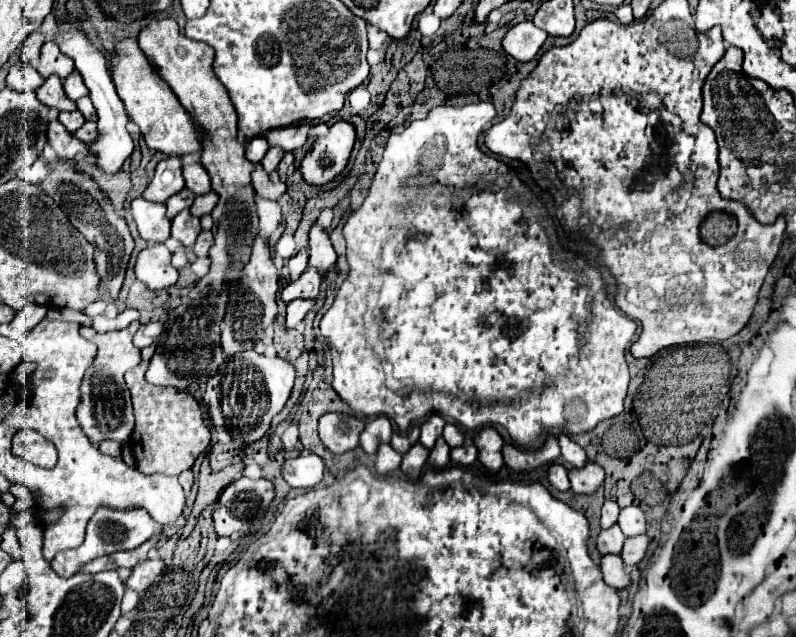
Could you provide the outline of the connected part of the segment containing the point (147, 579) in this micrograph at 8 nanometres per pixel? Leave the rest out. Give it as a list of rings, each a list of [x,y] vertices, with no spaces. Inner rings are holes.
[[[147,559],[147,561],[139,563],[133,569],[133,573],[131,573],[129,581],[127,581],[127,587],[131,587],[133,591],[145,591],[145,589],[149,589],[149,585],[163,571],[163,567],[165,567],[165,563],[161,559],[155,559],[155,561]]]

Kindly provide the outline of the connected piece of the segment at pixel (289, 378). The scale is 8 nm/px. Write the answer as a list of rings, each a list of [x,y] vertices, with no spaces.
[[[255,349],[231,355],[219,365],[217,373],[207,381],[203,391],[203,403],[209,409],[213,425],[225,427],[231,437],[243,443],[255,443],[261,439],[271,419],[285,407],[295,381],[295,367],[285,359],[267,359]]]

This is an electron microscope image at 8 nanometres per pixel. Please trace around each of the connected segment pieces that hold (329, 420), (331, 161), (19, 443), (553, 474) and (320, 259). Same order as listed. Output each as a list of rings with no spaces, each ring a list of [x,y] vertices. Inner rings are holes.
[[[325,413],[319,419],[319,437],[331,453],[345,453],[357,447],[365,423],[345,413]]]
[[[347,121],[335,123],[325,137],[319,137],[301,159],[303,179],[311,185],[325,185],[347,165],[355,143],[355,127]]]
[[[23,427],[13,435],[13,455],[29,461],[31,465],[51,469],[55,465],[53,453],[57,453],[53,443],[29,427]]]
[[[551,465],[547,473],[549,483],[559,489],[559,491],[569,491],[569,479],[567,479],[567,469],[563,465]]]
[[[313,223],[311,231],[309,231],[309,265],[311,267],[319,267],[319,271],[327,271],[331,269],[331,265],[335,265],[337,255],[333,251],[333,245],[329,241],[329,233],[327,229],[319,227],[317,223]]]

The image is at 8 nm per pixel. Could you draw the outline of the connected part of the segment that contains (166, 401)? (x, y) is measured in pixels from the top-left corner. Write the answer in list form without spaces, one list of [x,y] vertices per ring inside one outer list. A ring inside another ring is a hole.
[[[139,363],[135,369],[125,373],[127,387],[131,391],[135,407],[135,431],[129,439],[129,447],[135,455],[137,469],[145,475],[163,473],[163,475],[181,475],[191,469],[195,459],[207,449],[211,433],[203,421],[197,399],[187,389],[161,387],[145,381],[147,363]]]

